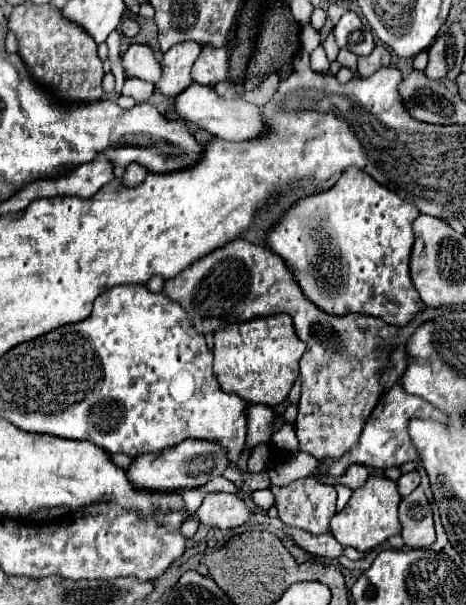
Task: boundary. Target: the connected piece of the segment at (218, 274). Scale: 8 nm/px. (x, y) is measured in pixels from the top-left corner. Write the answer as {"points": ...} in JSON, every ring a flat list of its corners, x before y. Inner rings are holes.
{"points":[[235,239,233,243,227,243,225,247,205,255,203,259,187,267,187,271,179,273,175,279,167,279,163,295,167,295,167,299,179,303,187,311,193,327,201,335,207,335,209,331,219,331,235,323,251,321,257,317,269,317,277,313,291,315,293,323,299,327,299,339,305,341,307,345,307,351,301,357,301,381,303,381,301,401,305,401,305,435,317,435,317,437,305,437,305,443,309,443,305,445,305,453,313,455,315,459,339,459,343,453,357,447,359,435,381,395,379,373,387,365,387,353,381,351,379,359,377,347,383,349,385,345,393,343,397,335,397,329,393,325,387,325,377,317,359,315,359,313,347,313,343,317,335,317,321,311,315,303,303,297,297,279,291,275,285,261,279,255,275,255,265,247,253,245,245,239]]}

